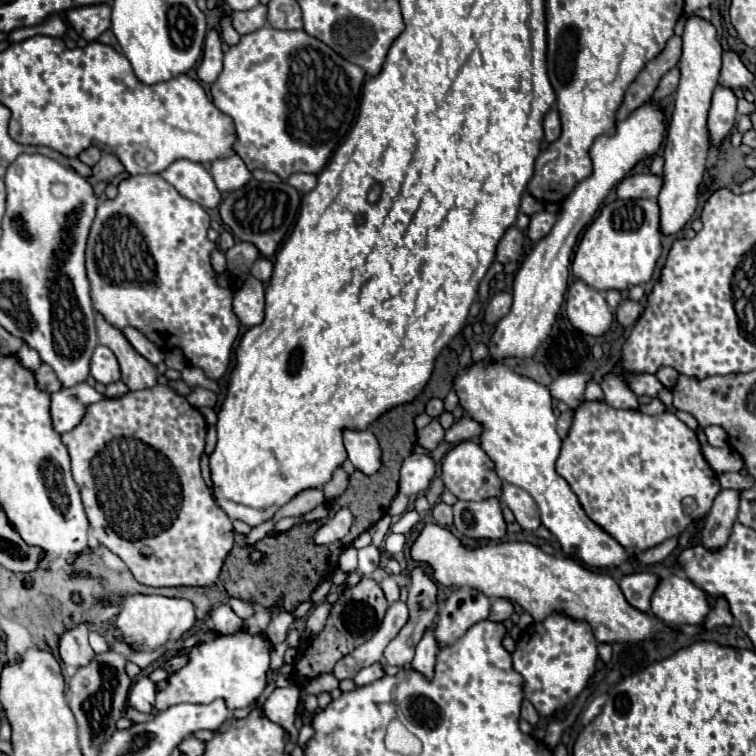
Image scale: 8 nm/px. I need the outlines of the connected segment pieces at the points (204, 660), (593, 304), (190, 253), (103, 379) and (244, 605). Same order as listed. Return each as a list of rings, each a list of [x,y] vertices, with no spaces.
[[[245,631],[237,635],[221,635],[211,643],[203,643],[193,649],[189,663],[169,677],[163,691],[157,693],[155,707],[159,711],[177,703],[211,703],[223,697],[229,709],[241,709],[251,705],[267,685],[269,671],[269,639],[265,635],[249,635]]]
[[[575,281],[567,291],[569,323],[593,337],[601,337],[613,323],[613,313],[605,297],[585,281]]]
[[[131,175],[129,179],[123,179],[117,185],[117,189],[119,189],[119,193],[117,193],[115,199],[105,199],[105,201],[101,201],[97,205],[97,215],[95,215],[95,221],[91,225],[89,239],[87,239],[87,253],[85,253],[87,255],[87,277],[89,277],[89,283],[91,283],[91,297],[93,297],[95,311],[99,311],[111,325],[115,325],[119,329],[131,325],[131,327],[139,329],[143,335],[147,335],[151,341],[155,341],[159,345],[163,345],[163,343],[173,339],[173,347],[183,349],[189,365],[201,367],[205,371],[205,375],[211,377],[211,379],[223,377],[227,367],[229,367],[229,361],[231,361],[233,343],[235,343],[235,339],[239,335],[239,319],[237,319],[237,315],[231,309],[233,291],[231,289],[223,289],[223,287],[217,285],[215,273],[213,273],[213,267],[211,267],[211,261],[209,261],[209,253],[215,249],[215,243],[211,243],[207,239],[209,215],[205,213],[205,209],[199,203],[193,203],[193,201],[181,197],[175,191],[173,185],[169,185],[165,179],[161,179],[161,175]]]
[[[103,345],[95,347],[93,357],[91,357],[91,375],[99,383],[105,383],[105,385],[121,379],[117,357],[113,355],[113,351],[109,347],[103,347]]]
[[[229,599],[229,606],[241,619],[249,619],[255,613],[255,607],[247,601],[241,601],[241,599]]]

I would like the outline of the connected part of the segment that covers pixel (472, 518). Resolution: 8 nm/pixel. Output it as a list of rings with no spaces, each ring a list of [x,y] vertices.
[[[497,499],[457,501],[453,515],[455,529],[469,539],[499,541],[505,535],[505,519]]]

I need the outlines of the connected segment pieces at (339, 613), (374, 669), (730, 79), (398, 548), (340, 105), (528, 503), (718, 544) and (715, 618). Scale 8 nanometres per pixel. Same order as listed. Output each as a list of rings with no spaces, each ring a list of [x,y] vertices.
[[[363,577],[353,589],[345,589],[343,595],[339,597],[339,601],[333,603],[325,629],[319,633],[319,637],[315,641],[309,643],[309,647],[305,647],[305,651],[301,651],[301,655],[295,663],[295,669],[297,669],[295,677],[313,679],[321,673],[331,673],[335,663],[341,657],[345,657],[347,653],[357,649],[361,643],[365,643],[373,637],[373,633],[381,625],[385,613],[387,613],[387,599],[385,599],[379,583],[375,583],[373,579]]]
[[[377,661],[377,663],[373,663],[373,665],[365,667],[365,669],[361,669],[361,671],[355,675],[355,685],[357,685],[357,687],[363,687],[363,685],[369,685],[369,683],[373,683],[373,681],[385,677],[383,667],[385,667],[385,663]]]
[[[733,51],[723,53],[723,69],[721,69],[719,83],[727,85],[731,89],[739,89],[739,87],[751,87],[753,79],[755,77],[747,71],[747,67],[741,63],[737,53],[733,53]]]
[[[389,533],[387,539],[385,539],[385,551],[387,551],[389,555],[397,555],[397,553],[403,551],[405,541],[407,541],[407,539],[405,539],[403,533]]]
[[[265,25],[249,35],[243,35],[237,45],[229,47],[223,57],[223,71],[211,85],[211,97],[215,107],[235,121],[235,151],[245,161],[245,165],[251,171],[271,171],[287,181],[299,171],[317,175],[339,143],[343,143],[355,121],[363,79],[365,71],[361,67],[345,61],[341,55],[335,55],[329,45],[307,35],[303,29],[279,31]]]
[[[503,483],[501,501],[513,511],[517,523],[519,523],[523,529],[535,531],[535,529],[541,525],[541,519],[539,519],[539,515],[537,515],[539,509],[537,509],[533,497],[531,497],[527,491],[523,491],[521,487]]]
[[[723,489],[715,497],[715,503],[701,531],[701,545],[705,549],[719,551],[727,543],[731,529],[737,521],[737,511],[739,511],[739,491]]]
[[[717,597],[715,607],[713,607],[713,615],[709,615],[703,625],[707,629],[713,629],[717,625],[733,625],[733,615],[729,611],[729,603],[725,601],[725,597]]]

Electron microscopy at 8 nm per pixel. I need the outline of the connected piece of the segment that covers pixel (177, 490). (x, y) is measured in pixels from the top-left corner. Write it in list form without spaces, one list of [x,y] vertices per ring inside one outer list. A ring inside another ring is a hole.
[[[155,385],[87,405],[81,423],[61,435],[93,535],[119,555],[143,585],[211,587],[217,583],[223,561],[235,543],[231,519],[213,501],[199,469],[201,453],[205,451],[205,433],[207,423],[199,409],[171,387]]]

